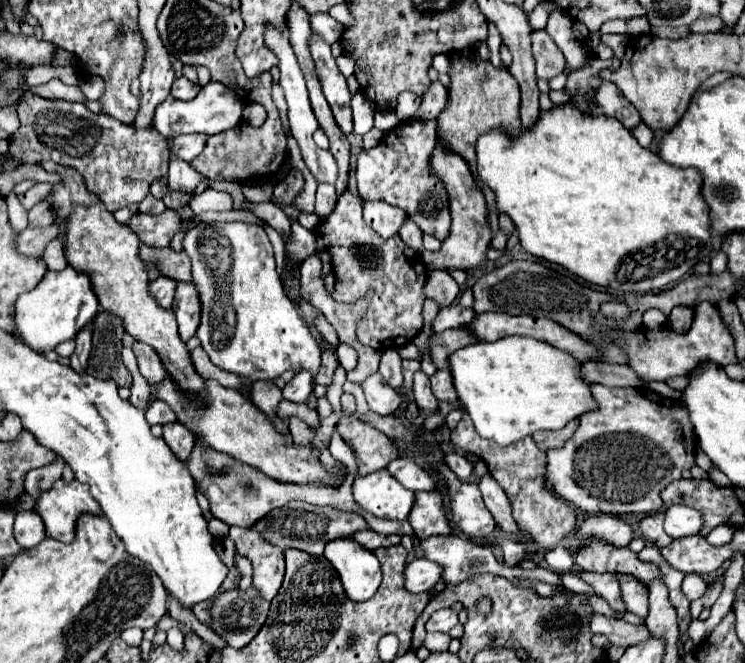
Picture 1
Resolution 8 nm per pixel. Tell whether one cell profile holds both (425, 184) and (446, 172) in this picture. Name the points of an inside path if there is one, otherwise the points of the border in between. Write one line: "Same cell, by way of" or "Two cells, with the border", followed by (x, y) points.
Two cells, with the border (439, 138), (430, 159), (430, 171), (432, 175), (435, 175), (435, 178), (438, 178), (444, 184), (445, 192), (448, 194), (451, 217), (449, 234)

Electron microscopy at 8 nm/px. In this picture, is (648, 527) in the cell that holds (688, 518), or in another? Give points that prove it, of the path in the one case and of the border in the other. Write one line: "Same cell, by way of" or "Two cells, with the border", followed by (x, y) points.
Two cells, with the border (664, 511), (664, 531), (666, 531), (666, 533), (670, 537), (673, 537), (673, 539)

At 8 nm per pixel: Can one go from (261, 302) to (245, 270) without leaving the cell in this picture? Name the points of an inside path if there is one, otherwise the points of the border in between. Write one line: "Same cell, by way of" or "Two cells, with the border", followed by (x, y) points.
Same cell, by way of (253, 287)

